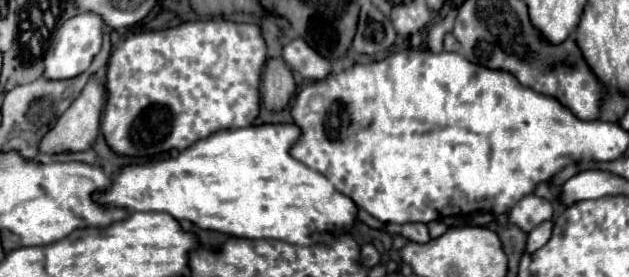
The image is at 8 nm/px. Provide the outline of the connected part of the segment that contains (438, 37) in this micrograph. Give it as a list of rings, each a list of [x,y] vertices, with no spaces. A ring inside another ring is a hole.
[[[440,21],[436,25],[432,25],[428,29],[428,35],[426,35],[426,47],[432,51],[432,53],[440,53],[444,49],[444,35],[450,31],[450,21]]]

